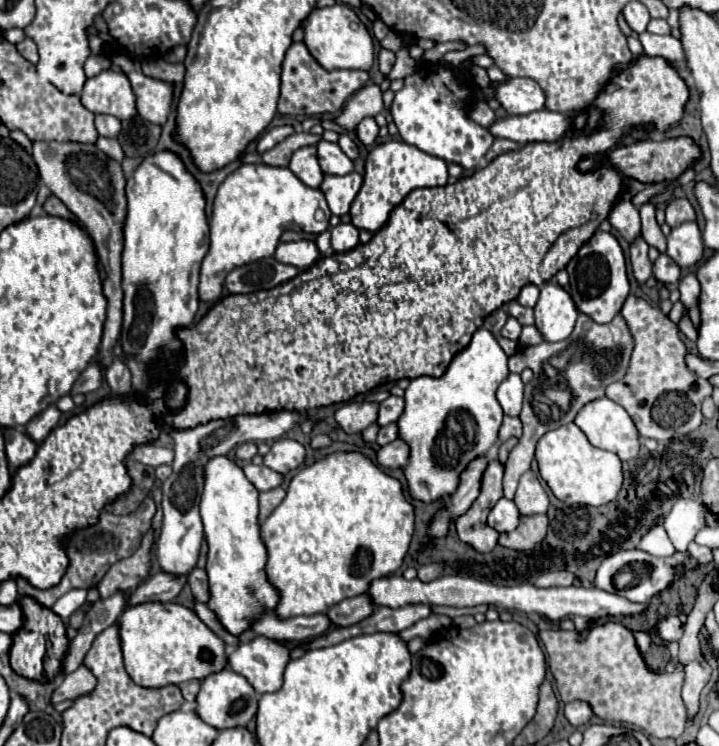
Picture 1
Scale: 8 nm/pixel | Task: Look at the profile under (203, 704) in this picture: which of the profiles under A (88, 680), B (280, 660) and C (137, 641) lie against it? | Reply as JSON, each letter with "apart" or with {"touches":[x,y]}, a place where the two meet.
{"A":"apart","B":{"touches":[244,678]},"C":{"touches":[214,672]}}

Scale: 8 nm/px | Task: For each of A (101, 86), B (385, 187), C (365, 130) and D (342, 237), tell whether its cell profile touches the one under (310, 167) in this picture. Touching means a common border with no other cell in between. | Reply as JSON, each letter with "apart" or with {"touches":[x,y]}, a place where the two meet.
{"A":"apart","B":"apart","C":"apart","D":"apart"}

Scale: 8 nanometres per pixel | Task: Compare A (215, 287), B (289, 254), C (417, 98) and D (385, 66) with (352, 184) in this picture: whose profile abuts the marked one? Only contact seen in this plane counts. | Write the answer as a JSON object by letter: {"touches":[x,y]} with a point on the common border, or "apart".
{"A":{"touches":[325,199]},"B":"apart","C":"apart","D":"apart"}

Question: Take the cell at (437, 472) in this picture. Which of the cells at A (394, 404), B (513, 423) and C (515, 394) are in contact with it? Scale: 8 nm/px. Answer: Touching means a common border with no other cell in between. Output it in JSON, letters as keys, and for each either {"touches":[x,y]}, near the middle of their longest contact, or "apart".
{"A":{"touches":[404,408]},"B":{"touches":[499,428]},"C":{"touches":[496,395]}}

